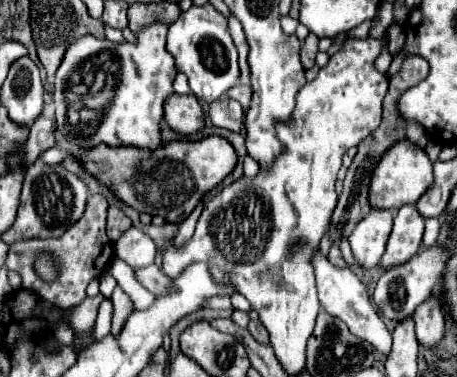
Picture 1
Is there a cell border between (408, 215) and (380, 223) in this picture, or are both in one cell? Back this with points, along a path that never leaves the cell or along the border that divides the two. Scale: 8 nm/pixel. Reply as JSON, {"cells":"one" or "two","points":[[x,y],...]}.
{"cells":"two","points":[[378,267],[381,258],[385,253],[387,240],[391,235],[392,225],[394,222],[394,212]]}

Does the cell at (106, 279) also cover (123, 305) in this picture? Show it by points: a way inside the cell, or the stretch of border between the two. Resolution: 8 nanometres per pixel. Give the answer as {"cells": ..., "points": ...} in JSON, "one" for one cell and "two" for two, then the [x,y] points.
{"cells":"two","points":[[110,298],[113,294],[113,290],[115,290],[115,287],[118,285]]}

